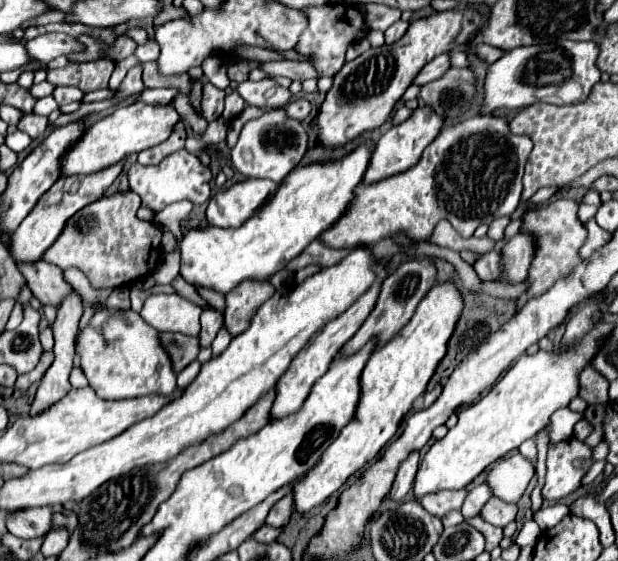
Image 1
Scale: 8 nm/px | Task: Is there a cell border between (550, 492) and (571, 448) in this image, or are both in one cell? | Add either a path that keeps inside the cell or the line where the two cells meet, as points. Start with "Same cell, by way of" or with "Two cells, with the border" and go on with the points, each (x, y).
Same cell, by way of (560, 486)

